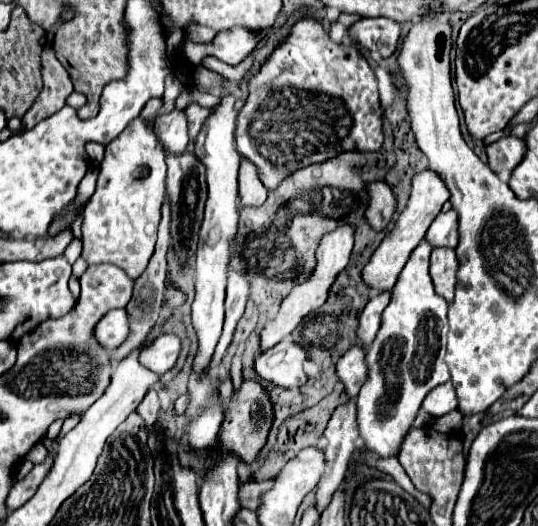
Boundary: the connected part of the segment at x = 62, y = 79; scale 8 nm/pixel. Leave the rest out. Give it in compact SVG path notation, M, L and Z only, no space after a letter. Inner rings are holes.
M51 43L43 47L41 53L41 63L43 63L43 91L33 103L33 125L39 119L47 119L59 109L65 107L67 97L73 93L73 83L67 73L67 69L59 63L55 57L55 51Z

